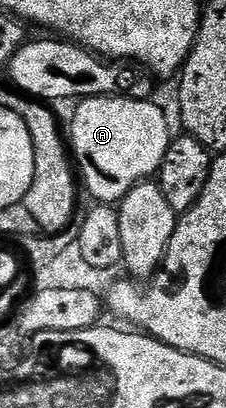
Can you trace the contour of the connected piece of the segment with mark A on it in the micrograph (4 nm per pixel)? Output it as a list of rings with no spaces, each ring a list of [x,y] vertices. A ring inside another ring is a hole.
[[[113,94],[110,96],[90,96],[75,105],[76,113],[72,116],[72,140],[70,136],[70,152],[78,169],[82,188],[93,196],[93,201],[119,205],[134,186],[151,181],[162,166],[162,158],[166,158],[168,145],[172,143],[173,133],[168,133],[168,120],[158,105],[151,99],[137,100],[135,95]]]

